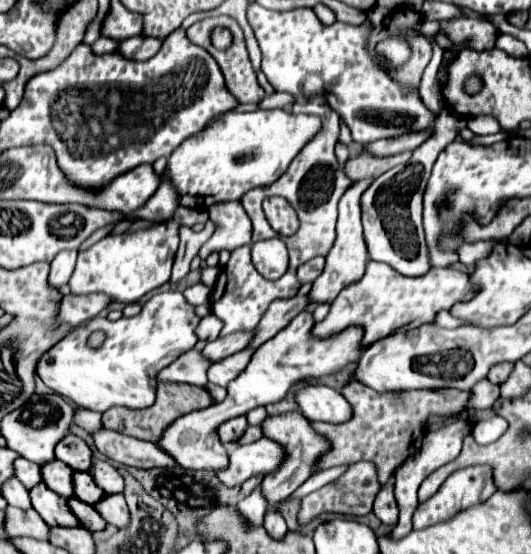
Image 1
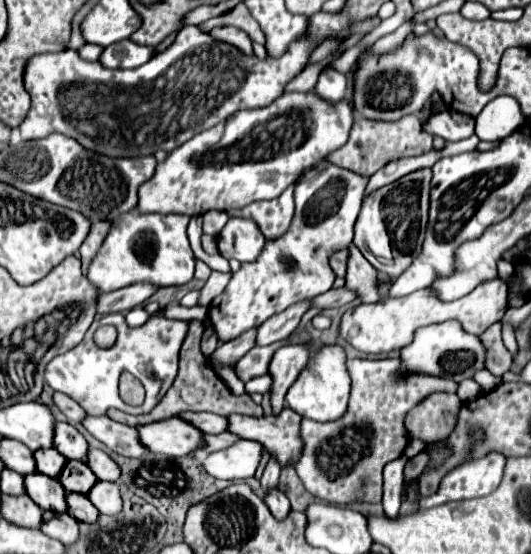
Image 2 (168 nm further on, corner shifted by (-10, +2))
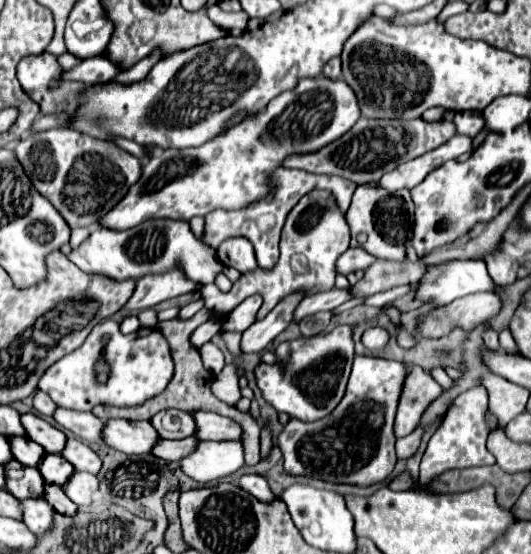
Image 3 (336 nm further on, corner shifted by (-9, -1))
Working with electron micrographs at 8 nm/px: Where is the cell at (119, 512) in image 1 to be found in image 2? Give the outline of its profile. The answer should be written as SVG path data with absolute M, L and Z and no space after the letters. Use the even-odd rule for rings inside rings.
M96 481L96 485L88 491L86 495L92 505L106 515L114 515L118 513L118 509L122 509L122 499L120 499L120 489L118 483L110 483L110 481Z

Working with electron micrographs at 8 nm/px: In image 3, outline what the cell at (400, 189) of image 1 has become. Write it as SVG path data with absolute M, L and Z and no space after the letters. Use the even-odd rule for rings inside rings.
M361 184L357 186L351 206L347 210L347 222L351 228L351 246L365 248L371 256L379 260L405 262L407 260L407 244L413 238L413 198L409 190L387 192L379 184ZM365 234L367 240L359 244L357 236Z

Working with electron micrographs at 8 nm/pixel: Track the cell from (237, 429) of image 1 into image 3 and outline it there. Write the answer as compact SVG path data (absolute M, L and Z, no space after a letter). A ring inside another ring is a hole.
M163 410L151 418L151 424L163 438L187 438L197 432L197 424L189 412Z

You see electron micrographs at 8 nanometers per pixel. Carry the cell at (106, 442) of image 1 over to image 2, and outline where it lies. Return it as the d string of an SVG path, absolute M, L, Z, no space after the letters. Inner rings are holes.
M102 415L102 417L86 417L82 421L82 425L92 437L96 437L108 449L112 449L112 451L116 451L120 455L140 457L146 451L146 449L142 449L142 445L138 445L138 433L136 433L134 427L116 423L106 415Z

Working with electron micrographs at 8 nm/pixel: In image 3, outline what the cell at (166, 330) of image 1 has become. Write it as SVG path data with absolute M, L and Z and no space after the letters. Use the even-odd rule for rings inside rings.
M107 318L105 322L97 324L81 348L75 352L63 356L57 360L39 380L39 390L47 392L53 402L57 402L61 408L75 408L81 412L91 412L99 404L117 406L117 408L137 408L145 404L145 400L151 400L153 396L159 396L167 384L173 378L173 358L167 338L157 330L139 328L133 334L121 334L119 324L113 318ZM109 334L111 340L107 346L101 344L101 336ZM99 360L105 360L109 366L107 382L97 380L95 364Z

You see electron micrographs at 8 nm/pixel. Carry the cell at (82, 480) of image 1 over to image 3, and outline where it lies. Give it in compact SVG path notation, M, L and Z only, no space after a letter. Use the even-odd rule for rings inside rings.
M47 454L43 458L43 462L39 464L39 472L45 478L45 482L57 484L57 486L63 486L65 480L69 480L69 476L73 476L73 470L75 470L73 464L69 464L61 454L57 454L57 456Z

